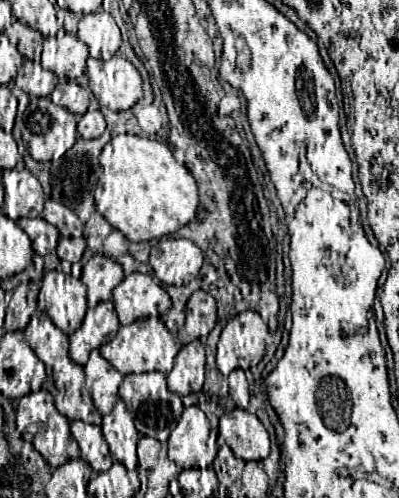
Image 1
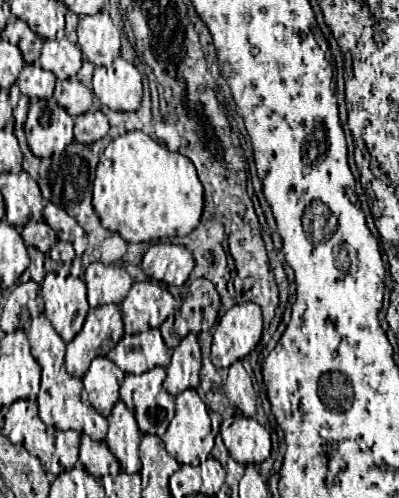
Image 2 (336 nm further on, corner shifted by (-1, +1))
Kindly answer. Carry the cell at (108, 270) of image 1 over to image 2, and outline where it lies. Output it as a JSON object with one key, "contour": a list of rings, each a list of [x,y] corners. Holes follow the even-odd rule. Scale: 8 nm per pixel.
{"contour":[[[92,262],[84,272],[84,282],[88,286],[90,308],[102,304],[120,304],[130,286],[132,278],[122,266],[106,266],[102,262]]]}

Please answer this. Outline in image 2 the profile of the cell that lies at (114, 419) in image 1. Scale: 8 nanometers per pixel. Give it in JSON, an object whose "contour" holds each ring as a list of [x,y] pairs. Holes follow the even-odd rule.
{"contour":[[[116,402],[112,408],[112,414],[108,416],[108,434],[106,444],[112,450],[112,454],[118,458],[124,472],[134,474],[140,470],[140,430],[136,426],[134,414],[124,406],[124,402]]]}

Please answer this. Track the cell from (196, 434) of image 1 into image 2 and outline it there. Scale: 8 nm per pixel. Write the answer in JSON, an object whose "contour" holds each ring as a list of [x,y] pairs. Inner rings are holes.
{"contour":[[[186,390],[186,392],[176,396],[176,416],[172,418],[162,440],[164,440],[168,454],[172,458],[176,458],[180,464],[198,466],[210,456],[214,447],[215,436],[212,434],[208,408],[202,402],[202,398],[196,394],[196,390]]]}

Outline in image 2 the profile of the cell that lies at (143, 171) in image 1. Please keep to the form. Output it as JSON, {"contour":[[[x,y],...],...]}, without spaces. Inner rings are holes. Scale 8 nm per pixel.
{"contour":[[[132,130],[114,138],[104,150],[104,158],[100,156],[94,180],[92,206],[102,220],[102,226],[110,232],[120,234],[126,242],[156,242],[160,238],[186,236],[198,226],[204,206],[204,190],[196,176],[194,164],[186,156],[170,152],[164,144],[152,140],[144,132]]]}

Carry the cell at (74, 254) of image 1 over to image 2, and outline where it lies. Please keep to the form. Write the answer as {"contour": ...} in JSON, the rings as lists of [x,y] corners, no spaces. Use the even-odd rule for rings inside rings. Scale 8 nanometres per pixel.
{"contour":[[[59,240],[57,241],[49,251],[50,257],[54,261],[60,261],[63,263],[71,263],[75,258],[75,250],[71,243]]]}

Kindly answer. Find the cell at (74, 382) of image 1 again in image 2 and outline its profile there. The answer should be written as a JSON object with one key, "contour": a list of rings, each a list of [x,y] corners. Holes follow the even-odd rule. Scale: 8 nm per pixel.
{"contour":[[[38,314],[31,321],[30,328],[26,330],[26,336],[30,340],[30,348],[32,348],[32,356],[36,358],[36,362],[40,362],[42,366],[42,384],[40,384],[40,392],[38,392],[38,408],[40,408],[40,418],[44,424],[60,428],[60,430],[76,430],[76,432],[84,432],[84,422],[90,410],[94,410],[90,406],[88,400],[84,400],[84,386],[82,386],[82,378],[76,378],[72,374],[66,372],[64,368],[64,352],[66,352],[66,342],[56,334],[56,330],[52,328],[52,324],[48,322],[48,318],[44,314]]]}

